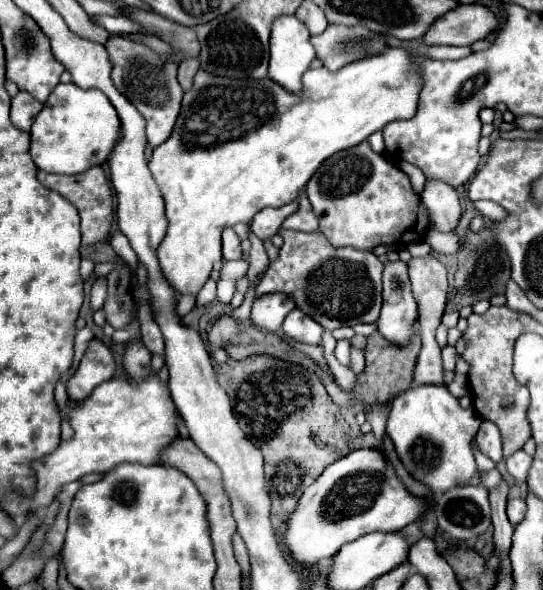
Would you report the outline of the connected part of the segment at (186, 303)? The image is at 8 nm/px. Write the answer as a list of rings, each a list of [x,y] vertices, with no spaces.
[[[182,295],[179,304],[176,305],[176,313],[183,317],[186,314],[188,314],[195,306],[196,303],[196,297],[191,295]]]

